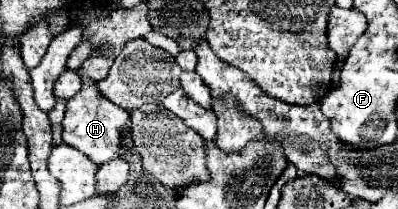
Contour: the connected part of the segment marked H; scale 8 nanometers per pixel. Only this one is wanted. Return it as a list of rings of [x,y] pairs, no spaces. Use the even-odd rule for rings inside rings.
[[[84,81],[82,89],[68,99],[66,105],[66,115],[64,115],[64,133],[62,139],[64,143],[72,145],[74,149],[78,149],[80,153],[86,153],[86,157],[90,157],[96,165],[102,165],[108,159],[116,159],[120,157],[120,135],[122,129],[126,127],[126,123],[130,123],[130,113],[120,109],[118,105],[112,105],[112,101],[108,101],[96,87],[96,83]]]

